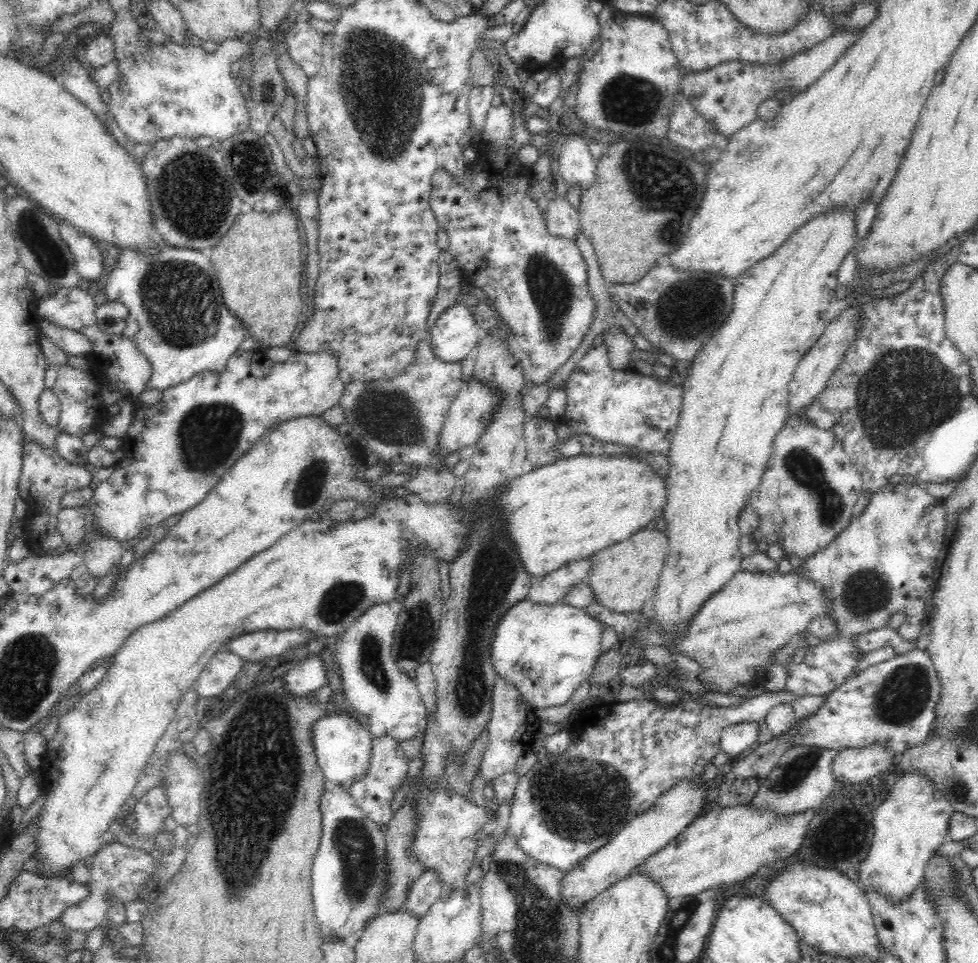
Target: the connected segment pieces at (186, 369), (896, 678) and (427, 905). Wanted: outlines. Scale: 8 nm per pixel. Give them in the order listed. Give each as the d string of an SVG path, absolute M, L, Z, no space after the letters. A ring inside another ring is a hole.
M159 243L156 247L156 252L139 254L139 250L135 250L133 246L118 246L120 254L114 270L108 274L104 294L108 301L122 303L137 320L138 330L131 339L148 359L151 372L148 384L144 388L163 391L168 386L186 382L200 372L221 373L226 368L228 359L247 336L242 323L224 305L217 274L210 258L200 250L168 247L165 243Z
M916 648L905 655L895 655L891 659L866 667L866 670L860 674L846 679L846 682L831 691L826 702L822 703L819 709L793 732L792 745L840 751L878 744L890 749L890 752L898 757L908 749L919 745L928 736L939 699L940 685L934 666L928 654Z
M426 869L422 876L415 880L408 889L408 902L405 904L406 912L417 920L422 920L428 910L438 902L440 895L446 891L438 872Z

